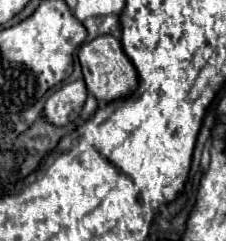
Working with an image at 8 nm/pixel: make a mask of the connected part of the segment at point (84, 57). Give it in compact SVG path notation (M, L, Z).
M101 35L89 43L83 43L79 47L77 57L81 63L81 71L83 71L87 89L97 101L107 103L113 99L121 99L121 97L131 95L137 89L137 71L135 71L133 63L129 61L129 57L125 55L121 41L115 39L113 35Z

